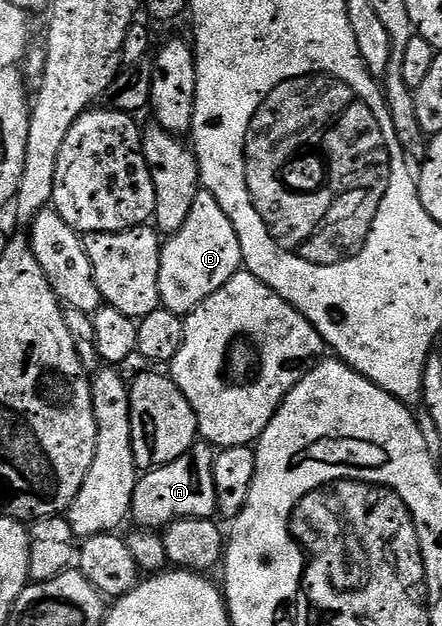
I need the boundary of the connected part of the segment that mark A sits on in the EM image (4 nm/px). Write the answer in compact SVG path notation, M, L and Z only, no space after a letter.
M196 443L183 457L158 469L143 472L130 508L133 520L143 529L161 530L183 517L213 518L218 513L216 483L212 479L215 450L206 443Z

